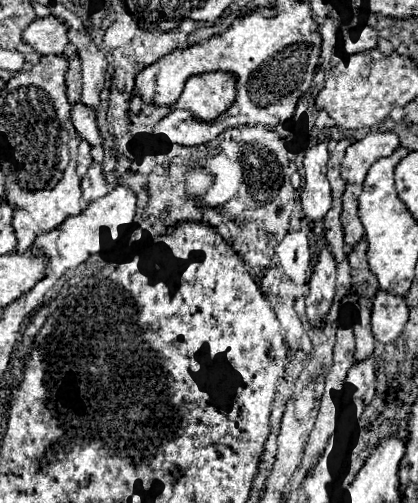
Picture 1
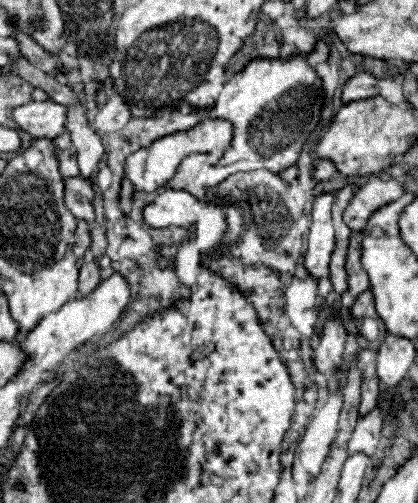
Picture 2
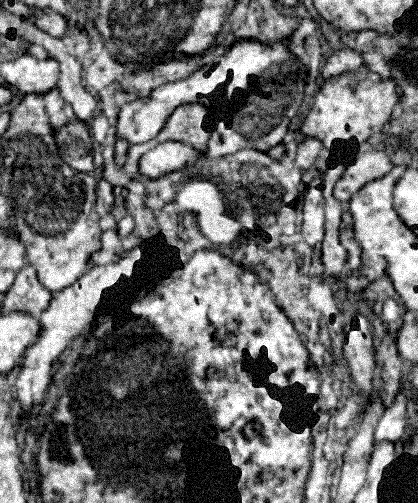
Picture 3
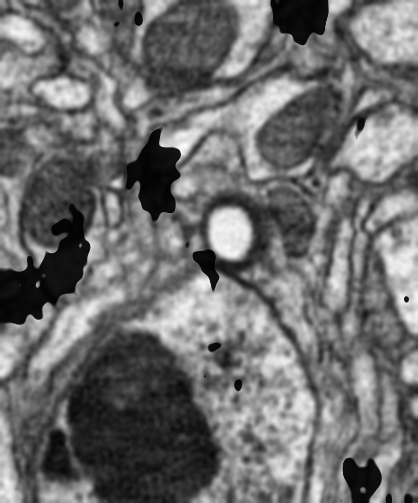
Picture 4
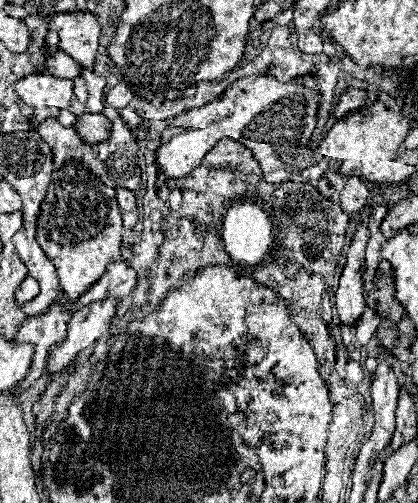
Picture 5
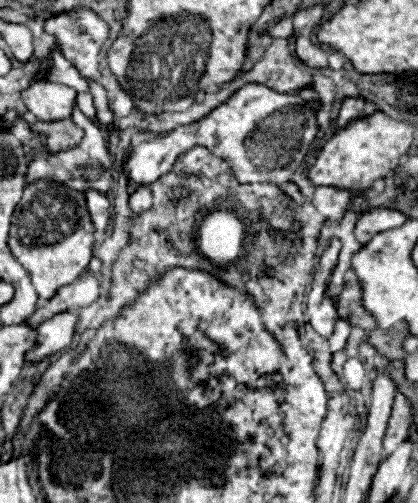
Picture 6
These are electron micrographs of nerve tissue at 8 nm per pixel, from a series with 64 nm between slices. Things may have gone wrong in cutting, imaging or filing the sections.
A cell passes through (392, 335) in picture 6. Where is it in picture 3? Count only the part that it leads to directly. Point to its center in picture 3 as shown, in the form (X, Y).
(379, 290)

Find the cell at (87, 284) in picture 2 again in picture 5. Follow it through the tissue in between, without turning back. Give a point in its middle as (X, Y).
(118, 282)

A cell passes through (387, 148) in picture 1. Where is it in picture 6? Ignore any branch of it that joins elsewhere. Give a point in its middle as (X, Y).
(378, 220)

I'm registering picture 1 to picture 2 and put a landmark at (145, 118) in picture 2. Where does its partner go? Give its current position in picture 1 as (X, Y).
(149, 38)

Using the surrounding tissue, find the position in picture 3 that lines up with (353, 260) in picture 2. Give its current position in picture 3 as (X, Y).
(347, 232)

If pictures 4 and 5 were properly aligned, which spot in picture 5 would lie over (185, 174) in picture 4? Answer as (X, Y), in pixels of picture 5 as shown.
(201, 175)

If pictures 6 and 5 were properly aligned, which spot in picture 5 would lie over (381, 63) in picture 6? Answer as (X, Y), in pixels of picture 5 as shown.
(377, 57)

